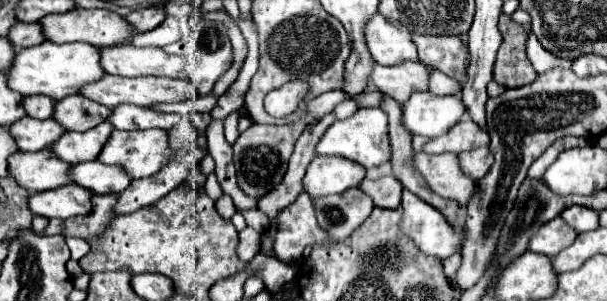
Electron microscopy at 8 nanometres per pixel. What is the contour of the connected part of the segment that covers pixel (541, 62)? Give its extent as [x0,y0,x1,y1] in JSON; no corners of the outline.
[526,33,572,73]

